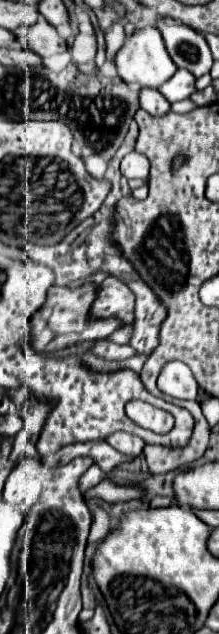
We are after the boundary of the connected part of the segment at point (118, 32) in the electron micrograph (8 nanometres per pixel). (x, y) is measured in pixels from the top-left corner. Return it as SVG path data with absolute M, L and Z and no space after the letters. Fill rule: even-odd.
M120 22L112 24L106 32L104 32L104 38L106 38L106 58L112 62L112 56L120 50L120 46L124 44L124 28Z

